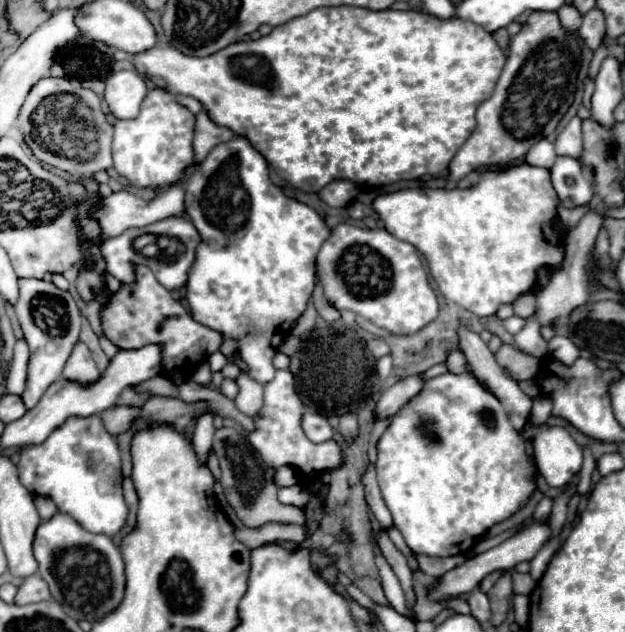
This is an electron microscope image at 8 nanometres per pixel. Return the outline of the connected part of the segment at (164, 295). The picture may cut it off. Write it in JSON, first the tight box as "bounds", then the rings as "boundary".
{"bounds":[100,263,220,385],"boundary":[[[134,263],[136,279],[132,283],[122,283],[118,291],[114,291],[108,301],[100,309],[100,323],[104,335],[118,349],[142,349],[150,343],[162,347],[160,365],[164,375],[174,383],[182,385],[190,375],[190,363],[196,365],[202,359],[208,359],[220,347],[220,333],[196,323],[190,313],[176,301],[168,289],[164,289],[154,273],[146,265]]]}

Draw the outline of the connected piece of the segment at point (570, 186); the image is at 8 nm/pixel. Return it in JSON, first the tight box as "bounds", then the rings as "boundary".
{"bounds":[550,157,592,207],"boundary":[[[558,157],[550,169],[550,181],[562,205],[566,207],[584,207],[592,201],[592,181],[580,167],[578,159]]]}

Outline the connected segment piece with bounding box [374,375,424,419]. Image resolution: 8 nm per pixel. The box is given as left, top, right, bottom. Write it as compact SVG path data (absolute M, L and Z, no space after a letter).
M412 375L412 377L406 377L402 381L394 383L390 389L386 389L382 393L380 401L374 407L376 419L394 417L402 409L402 405L406 405L408 399L412 399L422 389L422 385L424 385L424 381L418 375Z

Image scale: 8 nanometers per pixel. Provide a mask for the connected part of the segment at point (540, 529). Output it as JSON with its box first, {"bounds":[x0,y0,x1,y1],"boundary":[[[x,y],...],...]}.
{"bounds":[428,521,550,601],"boundary":[[[534,521],[534,523],[528,525],[524,531],[520,531],[518,535],[514,535],[514,537],[510,537],[510,539],[506,539],[506,541],[500,543],[498,547],[494,547],[494,549],[486,551],[486,553],[480,553],[480,555],[476,555],[476,557],[470,557],[464,565],[460,565],[460,567],[456,567],[456,569],[444,573],[442,577],[438,577],[436,583],[428,589],[428,599],[430,599],[430,601],[444,601],[444,599],[450,599],[450,597],[458,597],[458,595],[470,593],[472,589],[478,587],[478,583],[480,583],[486,575],[490,575],[490,573],[494,573],[494,571],[500,571],[500,569],[512,569],[514,565],[518,565],[518,563],[522,563],[522,561],[532,561],[534,555],[540,551],[540,547],[546,543],[548,535],[550,535],[548,525]]]}

